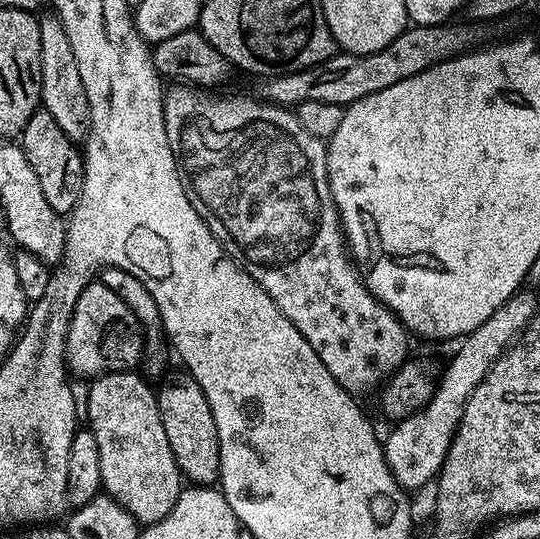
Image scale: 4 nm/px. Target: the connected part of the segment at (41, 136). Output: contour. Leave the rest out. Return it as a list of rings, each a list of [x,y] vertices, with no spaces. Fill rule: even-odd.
[[[38,108],[35,114],[29,119],[29,123],[25,123],[21,134],[21,148],[25,159],[29,159],[29,167],[33,167],[33,175],[37,175],[37,183],[41,183],[41,191],[45,195],[49,207],[53,207],[53,211],[60,215],[67,215],[74,210],[79,203],[79,196],[83,193],[83,172],[85,168],[84,158],[79,158],[76,142],[67,138],[65,131],[61,131],[61,127],[57,127],[57,119],[53,119],[53,115],[49,115],[49,111],[45,108]]]

